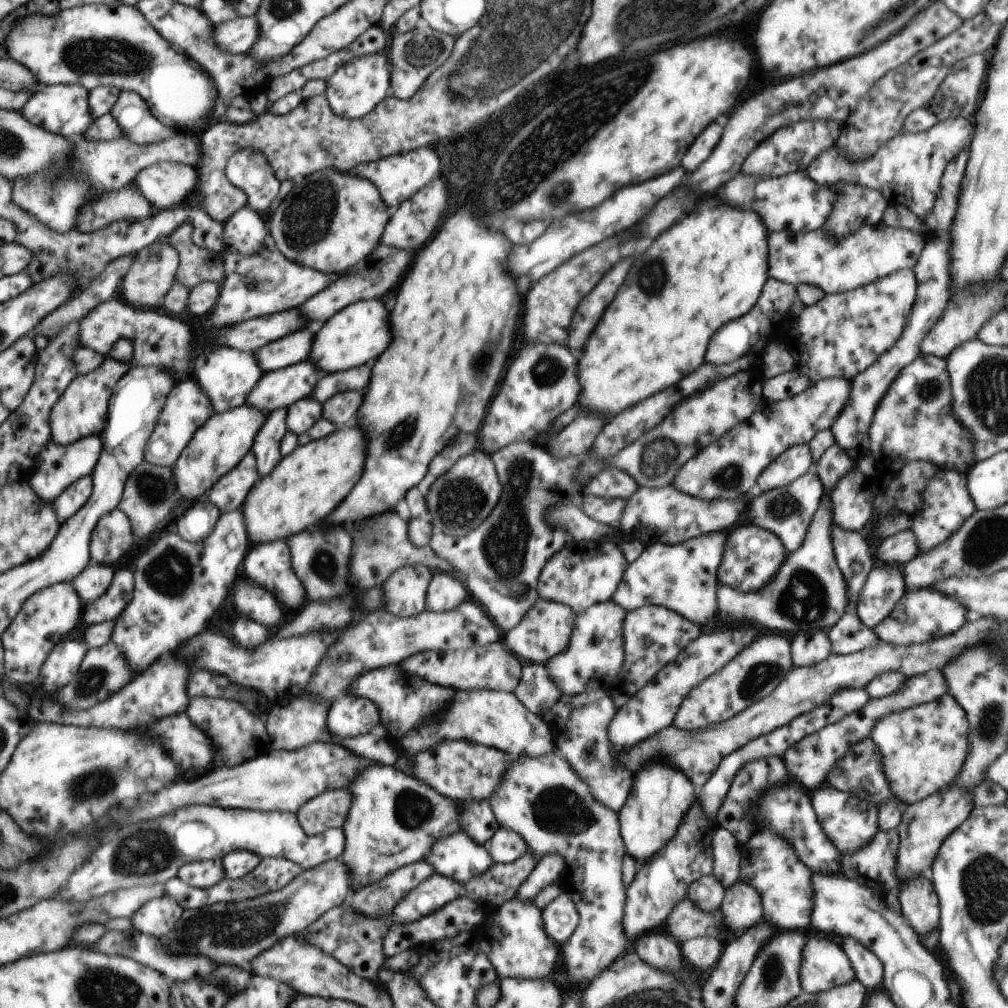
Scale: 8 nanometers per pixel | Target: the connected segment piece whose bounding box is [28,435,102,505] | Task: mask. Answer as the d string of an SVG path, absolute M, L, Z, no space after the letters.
M98 435L86 436L74 444L68 444L68 446L60 446L51 439L48 446L40 452L35 474L31 476L28 484L44 504L53 505L54 500L58 499L60 494L70 487L70 484L78 482L80 478L92 475L100 452L102 452L102 442Z

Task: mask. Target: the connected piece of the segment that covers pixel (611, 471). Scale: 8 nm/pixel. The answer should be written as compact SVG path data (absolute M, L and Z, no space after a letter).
M604 468L604 470L600 470L594 478L590 478L586 482L585 487L586 494L606 499L622 498L622 500L628 500L640 488L620 468Z

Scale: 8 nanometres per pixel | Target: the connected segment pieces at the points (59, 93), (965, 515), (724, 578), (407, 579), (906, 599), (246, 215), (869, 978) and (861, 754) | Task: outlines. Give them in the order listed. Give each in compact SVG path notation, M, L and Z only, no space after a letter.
M78 84L45 86L33 94L31 100L24 104L24 108L20 108L19 113L32 124L73 141L82 138L86 128L94 122L89 106L89 91Z
M939 469L923 493L922 504L911 517L911 530L916 538L920 554L934 550L953 536L962 524L977 510L966 486L966 474L954 470Z
M754 524L742 525L726 536L724 554L717 570L717 580L738 592L757 592L778 573L786 558L786 550L776 534Z
M418 564L394 572L381 586L386 594L384 609L402 618L412 618L426 611L426 594L433 574Z
M930 587L916 591L908 590L900 598L890 616L880 622L873 632L880 641L894 644L895 646L925 644L930 642L930 640L954 634L962 624L966 624L968 612L952 596L940 594L936 590L930 590Z
M245 205L238 208L226 222L222 222L224 250L227 252L240 252L243 254L256 254L266 246L266 236L270 235L266 218L261 216L255 209Z
M850 936L840 937L840 946L850 960L856 980L869 992L881 989L883 987L882 964L876 958L876 954Z
M871 738L866 740L860 740L858 744L854 744L834 766L832 770L828 772L826 776L826 784L838 791L844 791L849 795L855 796L860 800L870 802L874 804L876 808L886 802L896 802L896 804L902 805L902 800L896 798L890 790L890 784L888 784L888 778L884 774L884 768L882 768L882 756L879 754L879 749Z

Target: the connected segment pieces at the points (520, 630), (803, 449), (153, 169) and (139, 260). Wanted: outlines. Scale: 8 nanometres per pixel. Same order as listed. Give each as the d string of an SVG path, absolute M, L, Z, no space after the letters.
M538 598L522 620L506 633L504 646L520 660L524 658L528 662L544 665L552 656L566 650L574 630L575 616L574 610L566 604Z
M808 444L794 445L768 464L757 484L763 492L780 489L813 470L814 464Z
M163 161L142 168L134 185L154 210L179 206L196 189L199 176L191 165Z
M157 241L151 247L145 247L138 255L134 256L132 266L124 276L122 292L126 297L125 301L135 308L154 309L160 304L162 298L166 298L174 287L174 278L179 266L179 255L167 241Z

